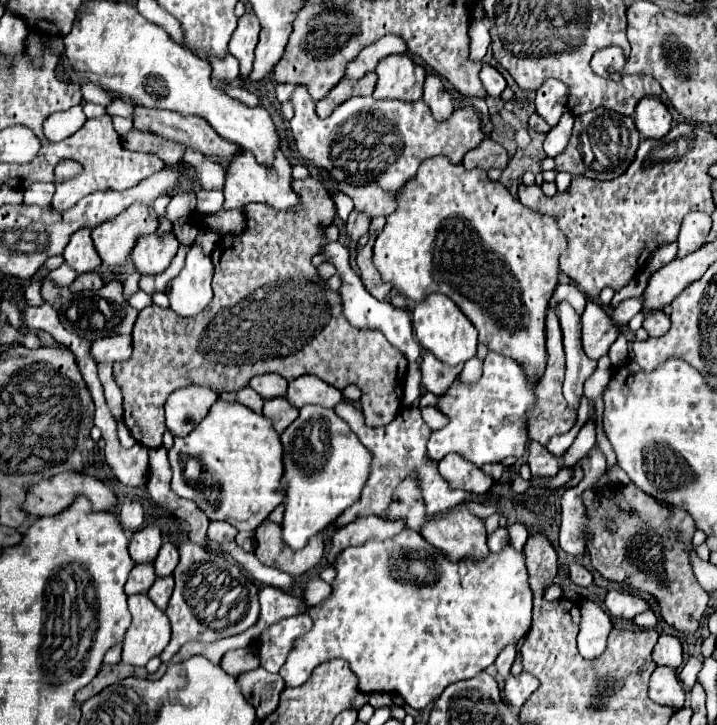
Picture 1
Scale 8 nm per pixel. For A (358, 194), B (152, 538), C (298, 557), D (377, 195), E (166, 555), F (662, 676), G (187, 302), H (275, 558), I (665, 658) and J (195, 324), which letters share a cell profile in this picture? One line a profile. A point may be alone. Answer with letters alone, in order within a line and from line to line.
A D
B
C H
E
F
G
I
J

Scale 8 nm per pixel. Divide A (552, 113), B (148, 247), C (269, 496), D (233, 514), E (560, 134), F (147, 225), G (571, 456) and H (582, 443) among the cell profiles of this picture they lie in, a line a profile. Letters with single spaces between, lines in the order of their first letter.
A
B
C D
E
F
G H

